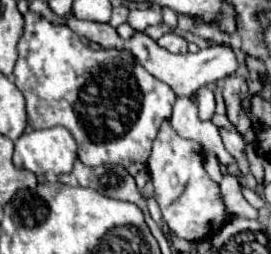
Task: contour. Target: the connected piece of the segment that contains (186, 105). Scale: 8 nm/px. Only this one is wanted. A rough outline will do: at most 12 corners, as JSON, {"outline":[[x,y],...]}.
{"outline":[[188,97],[176,99],[170,123],[180,137],[202,143],[222,167],[234,157],[218,127],[198,117]]}

